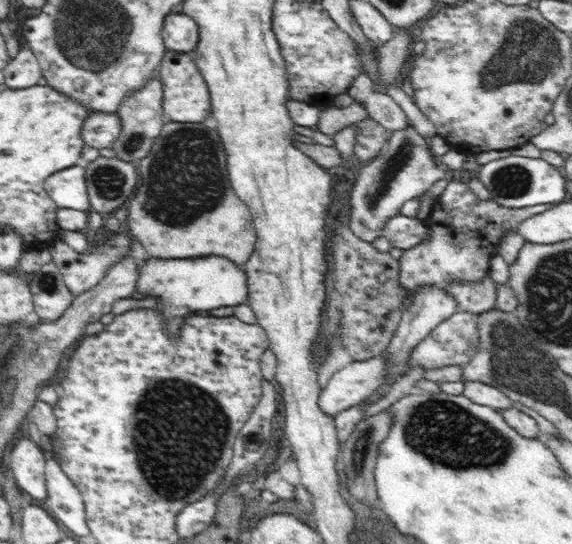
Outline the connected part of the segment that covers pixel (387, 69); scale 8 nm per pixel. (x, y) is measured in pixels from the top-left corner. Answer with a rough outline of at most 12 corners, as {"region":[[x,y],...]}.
{"region":[[410,29],[394,35],[378,47],[374,88],[384,94],[412,45]]}

